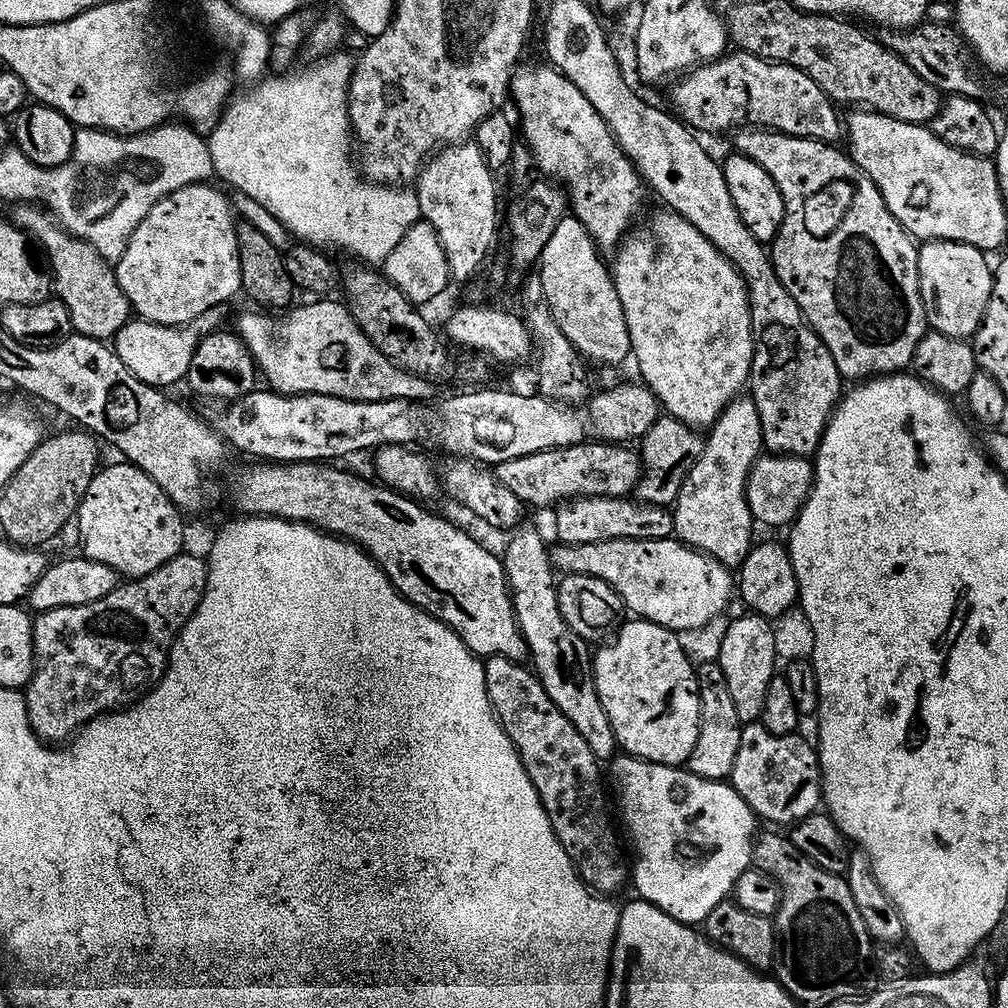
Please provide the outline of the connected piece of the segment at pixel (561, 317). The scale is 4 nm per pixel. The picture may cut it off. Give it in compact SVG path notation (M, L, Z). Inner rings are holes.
M569 218L563 219L555 225L553 236L542 248L538 261L538 269L540 268L538 284L542 289L543 303L545 300L549 310L552 311L551 323L556 328L564 324L564 331L559 335L562 337L564 333L568 332L567 336L572 336L572 341L576 340L571 347L574 349L576 345L580 344L575 350L577 353L584 348L584 351L579 354L581 357L584 357L587 352L596 352L596 332L600 332L600 336L604 336L604 328L608 328L608 324L612 324L612 320L616 320L616 316L620 316L620 310L624 307L622 301L616 304L618 290L615 289L613 273L604 265L604 260L600 255L602 255L601 248L589 234L584 223L581 220Z

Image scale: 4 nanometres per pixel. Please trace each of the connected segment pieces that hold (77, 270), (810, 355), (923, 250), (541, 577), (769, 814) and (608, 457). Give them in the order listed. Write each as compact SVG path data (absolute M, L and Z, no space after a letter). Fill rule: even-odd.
M32 206L25 207L23 210L25 212L21 214L20 220L18 219L19 227L23 228L29 237L39 241L42 248L44 243L43 251L46 256L48 251L48 256L52 259L50 271L55 291L58 293L59 300L68 307L73 329L92 339L111 341L112 338L108 332L112 332L112 328L120 331L130 321L130 305L126 294L120 289L120 284L116 280L115 271L86 241L79 240L63 227L52 228L53 221L43 211ZM80 283L95 286L96 292L76 292Z
M708 216L695 230L698 235L708 236L716 250L724 248L724 252L728 252L728 259L743 273L748 284L752 322L762 345L750 368L750 389L760 411L760 425L764 427L763 447L772 454L811 457L820 447L820 439L842 396L840 368L824 341L805 323L804 313L781 283L769 249L762 244L758 248L752 244L755 238L742 218L712 224Z
M930 240L919 245L918 274L929 325L952 339L972 338L981 331L992 297L994 268L979 248L953 240Z
M519 532L509 542L508 549L502 552L502 559L511 588L512 607L516 610L516 623L528 643L528 656L532 660L535 679L543 684L546 694L556 703L560 713L570 718L574 730L586 738L586 746L590 746L597 761L611 761L618 752L614 726L610 726L610 718L596 693L594 664L584 645L587 644L585 637L569 626L559 609L558 576L553 568L550 548L544 545L538 533Z
M760 722L749 723L744 728L730 783L761 821L769 820L772 824L799 825L805 816L813 815L824 800L819 751L813 745L811 748L800 734L780 736Z
M585 442L563 450L536 453L532 457L518 458L517 461L499 465L498 480L524 501L525 505L532 507L533 504L536 508L548 508L559 500L568 502L573 498L604 498L609 494L624 494L628 480L634 479L640 472L640 460L628 448L631 447L616 442Z

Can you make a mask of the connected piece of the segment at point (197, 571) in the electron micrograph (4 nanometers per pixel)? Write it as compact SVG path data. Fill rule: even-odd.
M181 554L151 576L119 585L98 602L79 604L76 608L55 608L35 617L32 625L34 671L26 688L26 699L28 717L41 741L57 746L61 736L68 735L76 724L84 724L88 716L102 715L102 720L96 724L120 720L129 706L159 685L170 667L170 646L177 643L178 634L195 616L204 599L209 567L207 559ZM120 614L128 614L128 624L132 628L124 629Z

